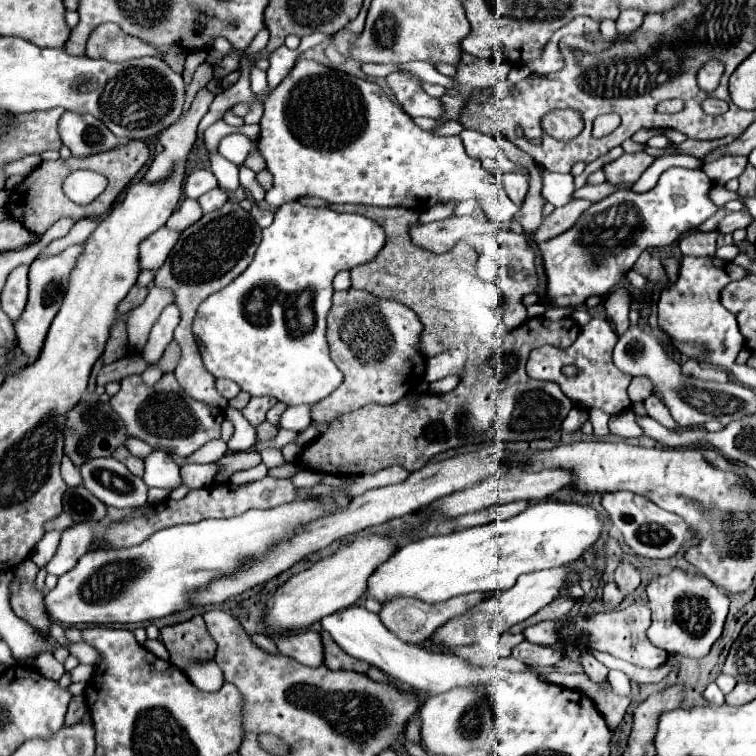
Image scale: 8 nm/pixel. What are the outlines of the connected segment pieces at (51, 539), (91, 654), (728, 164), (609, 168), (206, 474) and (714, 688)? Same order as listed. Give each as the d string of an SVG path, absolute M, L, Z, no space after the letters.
M47 532L47 534L37 542L37 546L33 548L31 560L33 560L39 568L45 566L45 564L55 556L57 546L59 546L59 538L61 538L59 532Z
M77 642L77 644L67 644L65 646L67 650L69 650L69 654L71 656L75 656L81 664L99 664L99 660L101 660L101 656L99 656L99 652L95 650L95 648L91 648L87 642Z
M723 156L719 160L703 164L703 172L707 172L715 184L723 184L725 180L739 178L745 166L747 166L745 156Z
M633 152L633 154L623 154L615 162L607 164L603 170L607 174L607 182L611 184L621 184L621 182L637 182L639 176L651 166L655 158L651 158L645 152Z
M215 463L185 464L181 467L181 478L189 490L197 490L213 484L213 478L218 471L219 467Z
M709 684L707 690L705 690L705 700L711 704L711 706L721 706L723 704L723 692L719 690L717 684Z

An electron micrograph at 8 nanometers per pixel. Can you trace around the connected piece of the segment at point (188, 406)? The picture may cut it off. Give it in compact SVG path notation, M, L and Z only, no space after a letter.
M163 374L153 388L147 388L141 376L121 380L121 390L111 398L111 408L123 420L127 436L135 436L153 448L177 456L191 456L209 440L219 438L221 422L225 420L223 410L187 396L173 374Z

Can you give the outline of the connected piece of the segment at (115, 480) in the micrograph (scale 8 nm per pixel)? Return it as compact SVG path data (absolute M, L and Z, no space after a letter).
M95 458L81 466L85 488L103 504L115 508L141 508L147 504L147 484L133 476L125 464L115 458Z

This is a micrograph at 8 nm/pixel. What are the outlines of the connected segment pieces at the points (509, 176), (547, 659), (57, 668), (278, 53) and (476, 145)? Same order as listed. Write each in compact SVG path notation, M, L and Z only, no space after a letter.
M505 172L499 182L503 184L505 192L511 196L511 200L515 200L515 204L521 204L527 190L529 190L529 176L523 172Z
M527 640L523 644L519 644L519 646L515 646L515 650L513 650L513 658L523 660L527 666L533 666L533 668L555 666L559 660L563 660L563 656L565 656L563 650L531 644Z
M43 654L43 656L39 656L39 658L35 660L35 666L37 666L37 670L39 670L45 678L49 678L49 680L59 680L59 678L63 676L63 672L65 672L63 664L57 662L53 654Z
M281 46L273 52L269 52L269 70L267 70L267 82L269 82L269 90L273 90L273 86L277 86L287 72L293 68L295 58L299 56L298 50L289 50L287 46Z
M463 130L461 140L465 144L465 150L471 158L483 160L483 158L497 158L499 156L499 146L495 144L495 138L477 130Z

